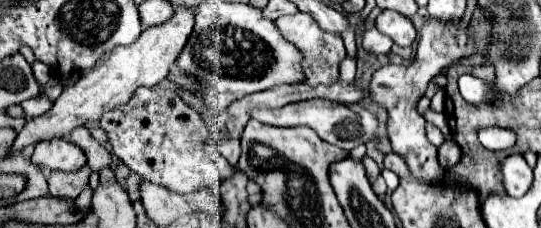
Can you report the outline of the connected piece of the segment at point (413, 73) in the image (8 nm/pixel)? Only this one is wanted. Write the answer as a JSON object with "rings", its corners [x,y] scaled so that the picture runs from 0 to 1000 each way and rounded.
{"rings":[[[791,83],[784,127],[776,136],[776,189],[773,189],[773,232],[769,259],[758,285],[710,285],[699,311],[691,311],[688,355],[680,373],[680,408],[684,434],[717,487],[717,601],[725,618],[728,671],[739,680],[762,776],[773,776],[780,794],[813,794],[821,776],[821,741],[810,724],[806,706],[806,645],[787,610],[784,583],[784,513],[769,496],[769,452],[773,434],[784,417],[791,355],[810,329],[817,303],[824,303],[828,285],[835,285],[843,259],[850,250],[871,246],[880,215],[872,180],[872,162],[865,154],[865,123],[854,123],[854,88],[845,101],[821,110],[821,92],[806,92],[806,83]]]}

